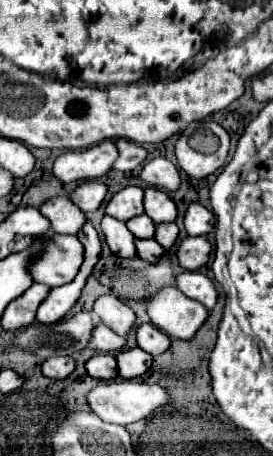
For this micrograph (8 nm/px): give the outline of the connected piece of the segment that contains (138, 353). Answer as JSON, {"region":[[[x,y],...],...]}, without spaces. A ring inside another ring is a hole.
{"region":[[[139,347],[123,351],[115,359],[117,359],[117,371],[123,379],[139,379],[153,365],[153,357]]]}

